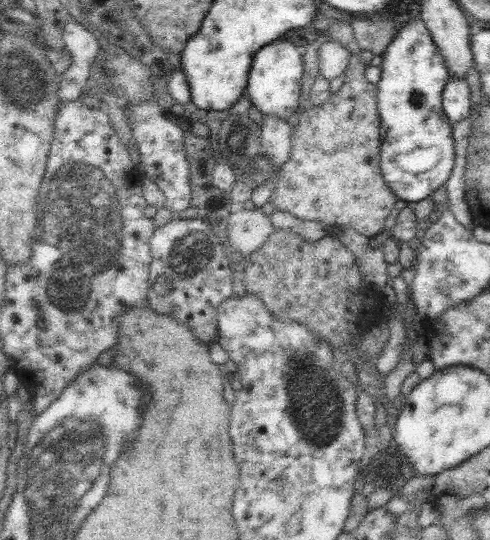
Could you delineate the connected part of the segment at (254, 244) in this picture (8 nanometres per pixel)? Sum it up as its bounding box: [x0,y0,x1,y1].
[228,206,275,257]

